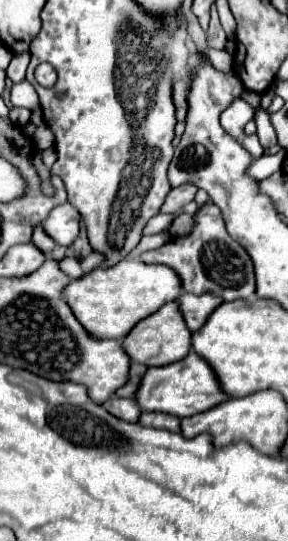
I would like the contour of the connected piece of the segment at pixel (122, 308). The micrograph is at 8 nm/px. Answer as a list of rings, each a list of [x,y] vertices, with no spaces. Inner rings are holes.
[[[126,257],[114,267],[98,267],[90,275],[70,281],[64,291],[70,309],[88,333],[94,337],[124,339],[138,321],[156,313],[168,301],[174,301],[182,293],[182,283],[170,267],[146,265]]]

